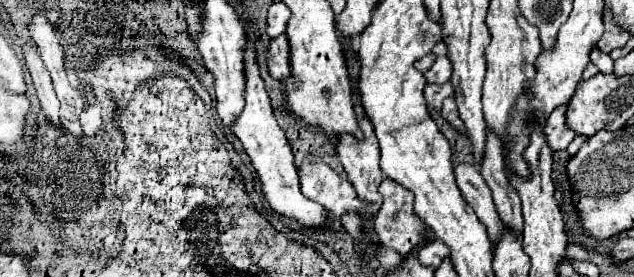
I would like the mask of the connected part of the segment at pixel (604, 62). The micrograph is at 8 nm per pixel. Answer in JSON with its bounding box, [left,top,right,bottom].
[591,47,613,73]

